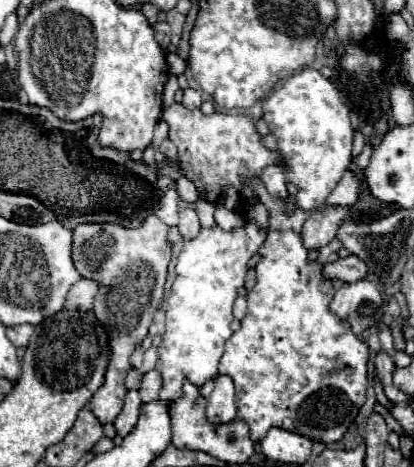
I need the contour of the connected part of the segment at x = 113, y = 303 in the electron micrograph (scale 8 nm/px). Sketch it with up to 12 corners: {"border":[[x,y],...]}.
{"border":[[83,223],[73,263],[99,283],[93,315],[111,329],[105,381],[89,407],[119,415],[129,357],[163,299],[171,243],[139,227]]}

